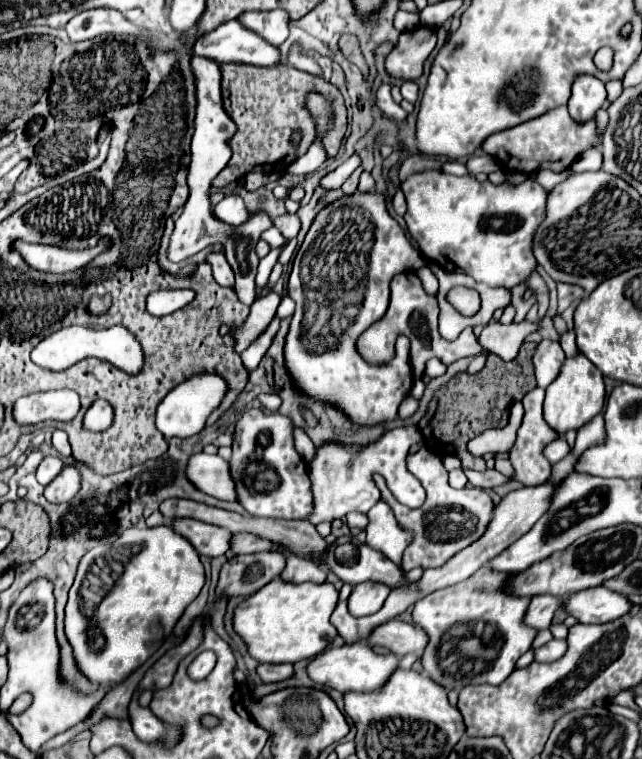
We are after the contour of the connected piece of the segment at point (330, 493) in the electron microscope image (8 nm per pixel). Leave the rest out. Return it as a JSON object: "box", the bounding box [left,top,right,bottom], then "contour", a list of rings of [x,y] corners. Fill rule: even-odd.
{"box":[307,426,426,524],"contour":[[[409,426],[395,428],[385,432],[377,442],[367,446],[353,446],[341,442],[325,442],[317,448],[315,458],[307,464],[311,478],[311,494],[315,498],[315,510],[311,512],[309,522],[321,524],[331,522],[335,518],[345,518],[349,512],[367,514],[379,502],[379,488],[373,482],[373,472],[381,472],[387,478],[389,490],[399,498],[401,504],[419,508],[424,503],[426,493],[421,483],[405,468],[405,456],[409,454],[411,444],[421,440],[421,432],[409,432]]]}

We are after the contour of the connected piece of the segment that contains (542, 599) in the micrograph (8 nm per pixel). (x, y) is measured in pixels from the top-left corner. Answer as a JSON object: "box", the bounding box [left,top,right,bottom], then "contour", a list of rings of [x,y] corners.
{"box":[523,594,559,630],"contour":[[[543,594],[543,596],[533,596],[531,598],[531,604],[527,608],[527,614],[525,614],[525,620],[523,624],[531,624],[535,626],[535,630],[543,630],[543,628],[549,628],[551,626],[551,618],[555,614],[555,610],[559,608],[559,598],[557,596],[551,596],[551,594]]]}

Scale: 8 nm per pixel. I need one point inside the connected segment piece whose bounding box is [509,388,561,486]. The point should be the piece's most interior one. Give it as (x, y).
(531, 467)

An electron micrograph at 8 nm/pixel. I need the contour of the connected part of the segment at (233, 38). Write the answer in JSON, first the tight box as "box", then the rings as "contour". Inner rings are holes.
{"box":[193,20,281,66],"contour":[[[237,20],[221,24],[217,30],[201,36],[193,50],[217,62],[243,62],[253,66],[275,66],[281,62],[279,48],[265,42],[259,34],[243,28]]]}

